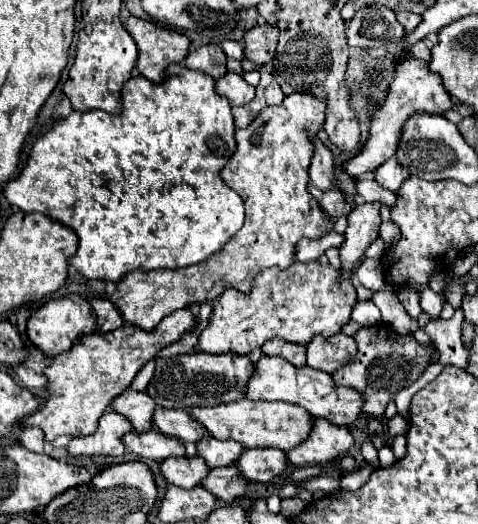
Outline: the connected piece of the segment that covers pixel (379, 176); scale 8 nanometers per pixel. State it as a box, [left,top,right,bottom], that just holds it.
[375,158,409,192]

